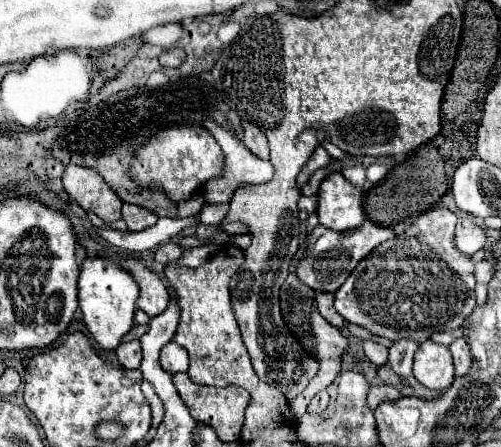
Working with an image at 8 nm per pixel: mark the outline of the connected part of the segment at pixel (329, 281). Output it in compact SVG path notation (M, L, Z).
M364 220L358 228L346 230L346 232L336 232L330 230L322 224L318 224L310 236L308 236L308 252L306 258L300 260L298 264L298 278L310 286L312 290L322 290L322 292L334 292L338 286L344 284L344 280L350 276L352 268L368 254L372 252L378 244L390 240L394 236L394 228L390 226L380 226L376 222Z

